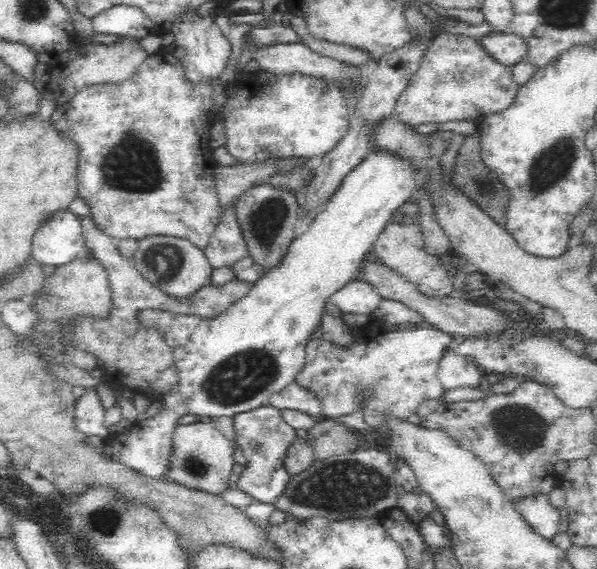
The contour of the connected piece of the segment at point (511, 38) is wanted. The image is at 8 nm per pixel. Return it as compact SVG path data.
M492 32L482 40L482 44L498 62L506 66L516 66L518 62L524 62L530 54L530 42L518 34Z

